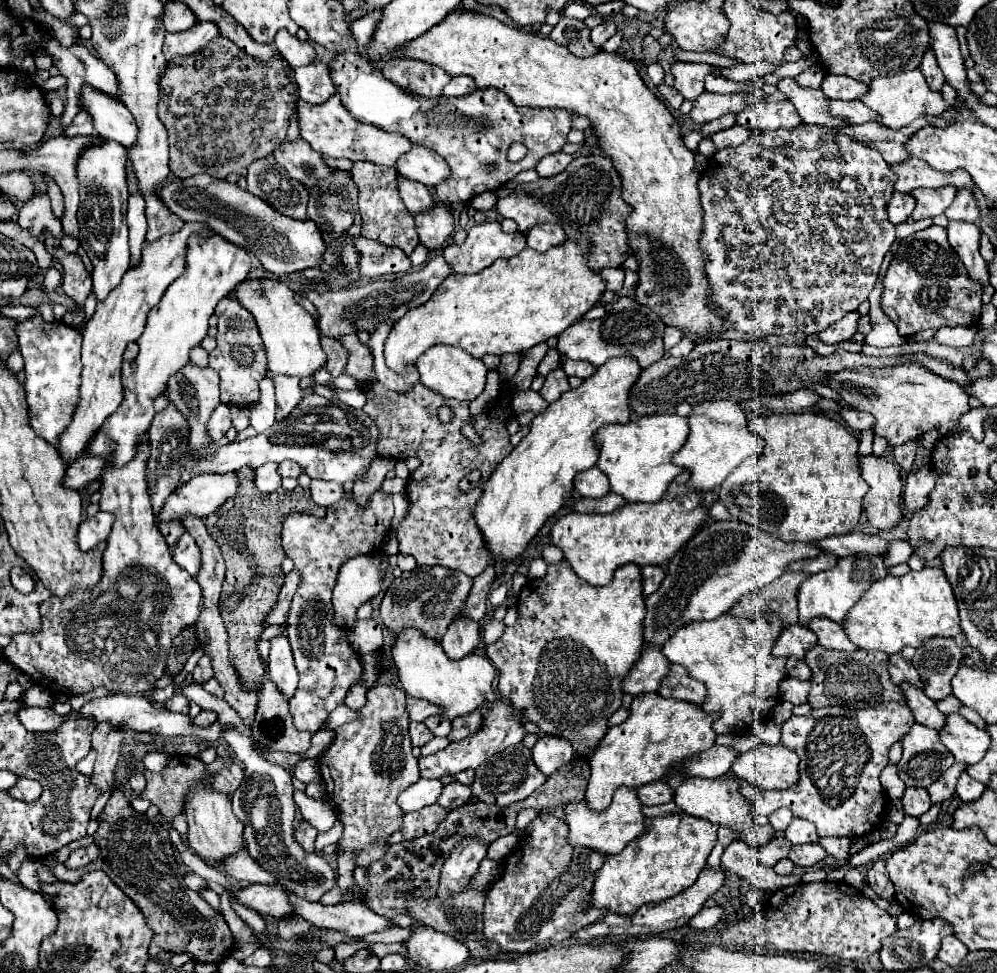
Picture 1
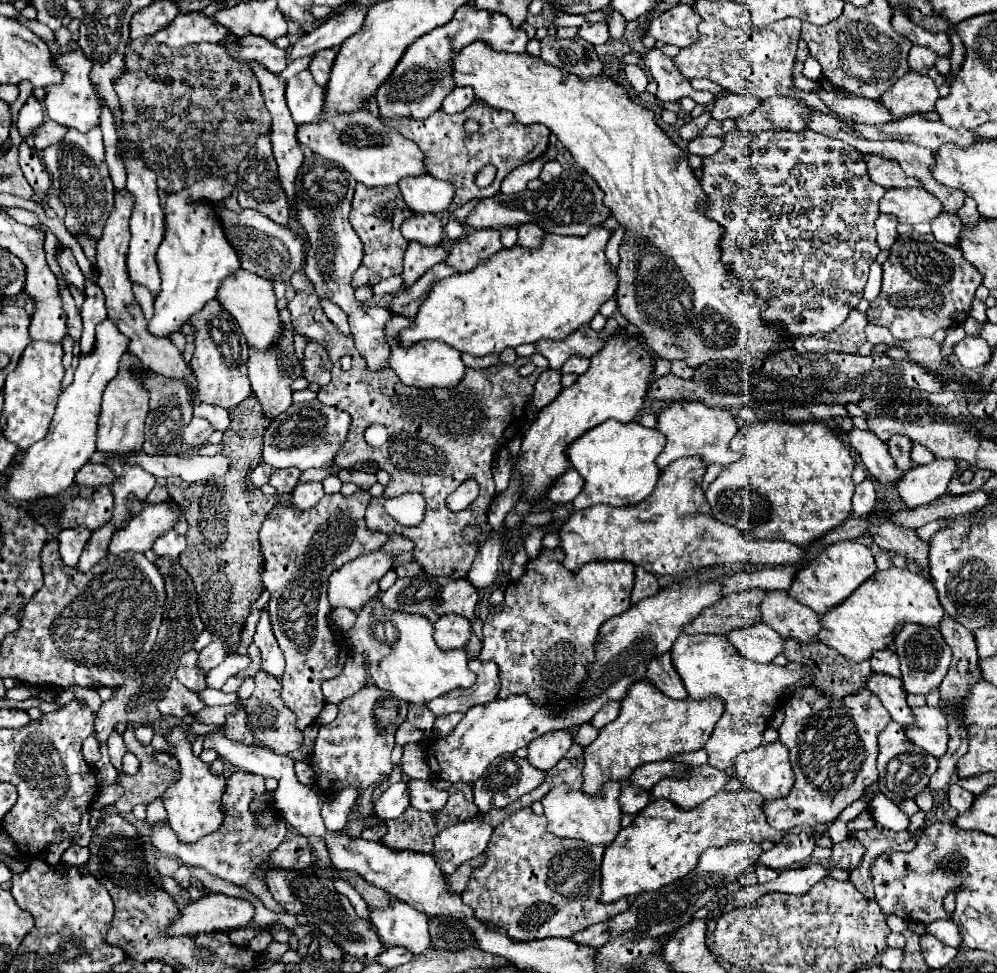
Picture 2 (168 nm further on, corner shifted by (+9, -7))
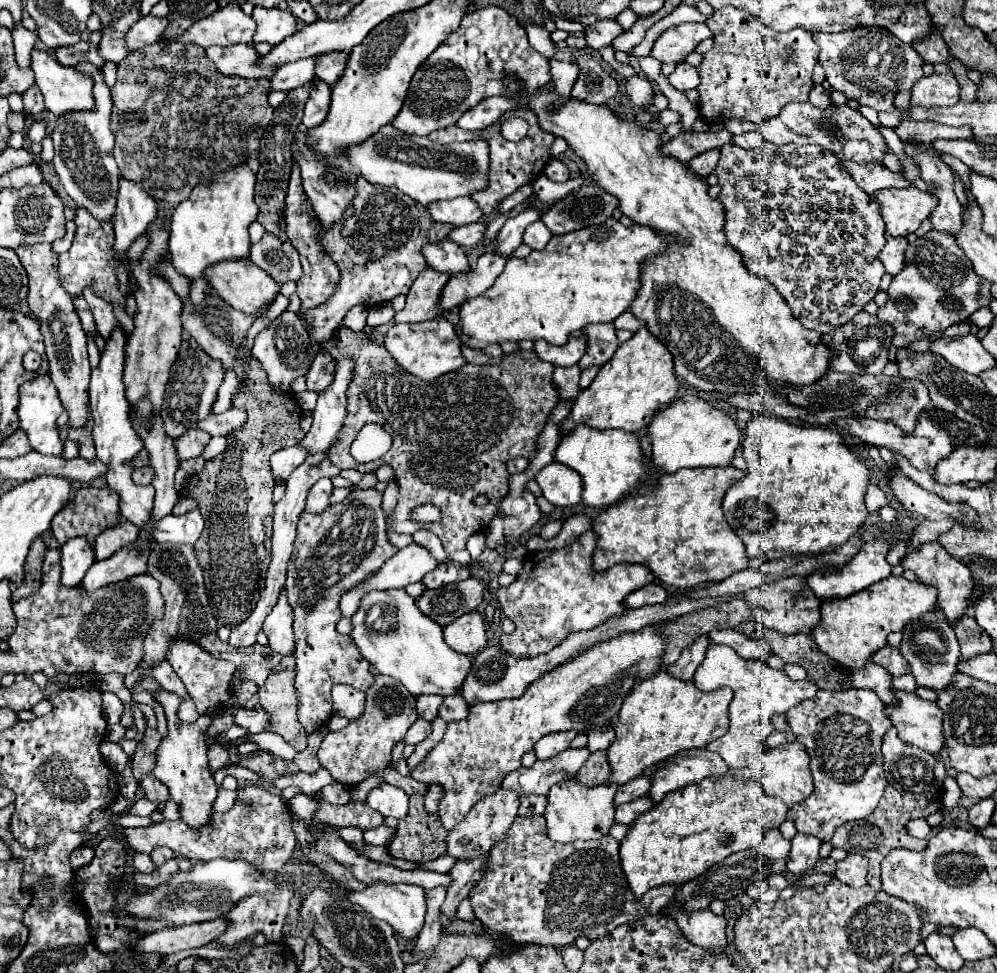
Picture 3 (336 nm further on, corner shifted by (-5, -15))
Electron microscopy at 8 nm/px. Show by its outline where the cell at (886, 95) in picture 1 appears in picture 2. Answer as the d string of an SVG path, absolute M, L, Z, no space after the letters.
M908 72L888 92L884 92L878 102L886 106L894 118L904 118L910 114L934 112L938 98L936 84L930 76Z

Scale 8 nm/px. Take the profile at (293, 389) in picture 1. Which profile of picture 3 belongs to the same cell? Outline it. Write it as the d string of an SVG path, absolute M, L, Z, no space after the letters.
M284 310L276 320L270 320L268 326L256 336L254 340L254 348L252 348L252 356L256 356L260 360L260 364L264 364L264 370L268 374L268 382L276 388L276 390L290 390L290 382L298 376L306 376L312 360L316 358L316 348L312 346L308 332L302 324L302 320L298 318L296 312Z

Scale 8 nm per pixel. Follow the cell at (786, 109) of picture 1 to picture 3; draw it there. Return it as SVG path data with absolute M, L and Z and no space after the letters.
M810 102L788 104L788 106L784 106L784 112L774 116L772 120L764 122L758 130L772 144L800 144L800 146L818 144L824 150L836 152L836 156L840 156L840 160L852 160L858 164L868 164L868 162L882 164L884 154L888 150L878 126L874 126L860 112L850 110L848 106L816 108Z

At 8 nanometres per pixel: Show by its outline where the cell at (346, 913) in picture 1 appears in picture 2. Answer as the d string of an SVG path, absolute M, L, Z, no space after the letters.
M238 770L226 782L226 792L222 796L222 802L226 806L226 812L224 812L226 820L218 832L204 836L202 840L198 840L194 844L182 844L170 826L156 826L156 828L152 828L150 842L154 844L154 848L160 854L170 856L170 858L180 858L180 862L186 866L198 866L198 868L208 870L214 876L230 880L230 882L246 888L256 898L260 898L260 902L268 910L276 912L276 914L286 914L286 910L270 894L266 882L258 876L258 868L260 868L262 860L266 860L266 856L284 840L288 830L286 830L286 822L282 820L282 816L276 810L274 812L266 810L258 820L260 828L254 826L256 818L250 814L248 806L250 806L254 794L260 794L260 792L264 792L264 778Z

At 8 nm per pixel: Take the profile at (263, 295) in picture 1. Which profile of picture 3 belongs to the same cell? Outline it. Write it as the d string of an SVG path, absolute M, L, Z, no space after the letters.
M240 258L240 260L224 260L216 264L216 266L208 266L206 268L206 278L208 284L217 293L226 304L230 304L232 308L252 314L256 310L262 310L264 304L268 304L270 300L276 298L276 294L280 292L280 284L276 284L264 270L256 268L256 264L252 264L250 258Z

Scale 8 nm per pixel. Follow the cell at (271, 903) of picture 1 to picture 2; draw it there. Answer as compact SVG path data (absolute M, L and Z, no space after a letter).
M210 892L202 900L182 908L182 918L168 928L168 934L180 936L212 930L232 930L248 926L252 918L254 904L250 900Z

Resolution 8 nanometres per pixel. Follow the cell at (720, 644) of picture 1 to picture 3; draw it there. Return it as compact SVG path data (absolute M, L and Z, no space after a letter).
M718 644L708 646L706 658L694 674L694 684L704 692L716 690L720 686L730 686L734 690L734 698L730 702L728 732L706 746L710 752L720 754L730 768L748 766L750 760L762 752L760 742L774 730L772 722L770 722L772 714L788 712L792 706L816 696L816 692L818 692L816 684L812 684L810 680L794 682L786 676L786 672L766 666L766 662L744 660L744 658L736 656L736 652L732 652L732 648L718 646Z

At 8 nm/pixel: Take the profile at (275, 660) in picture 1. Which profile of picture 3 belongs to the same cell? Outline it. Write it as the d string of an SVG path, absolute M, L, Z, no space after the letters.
M284 588L280 590L278 602L264 620L262 628L270 640L270 648L280 652L282 656L292 654L294 650L294 632L292 632L292 608L288 604Z

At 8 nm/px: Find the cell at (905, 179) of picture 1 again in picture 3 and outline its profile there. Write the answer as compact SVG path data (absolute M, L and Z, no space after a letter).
M844 162L842 168L852 176L852 180L866 194L874 194L876 190L882 190L882 188L908 188L910 186L902 174L894 174L886 166L880 166L880 164Z

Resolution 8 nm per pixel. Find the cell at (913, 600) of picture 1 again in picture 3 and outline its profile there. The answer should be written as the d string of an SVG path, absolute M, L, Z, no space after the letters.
M890 574L888 580L880 580L864 592L856 592L856 596L846 596L844 600L830 600L830 604L822 604L820 612L824 620L820 620L820 628L810 632L810 638L826 656L848 668L860 668L878 648L886 644L886 636L890 632L902 632L910 620L918 620L924 612L932 610L934 604L936 588L924 586L922 582L908 582L904 576Z

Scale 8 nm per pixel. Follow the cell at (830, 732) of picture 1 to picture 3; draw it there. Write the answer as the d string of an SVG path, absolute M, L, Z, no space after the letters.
M818 690L812 700L804 700L790 708L788 722L812 758L810 770L814 776L814 792L800 804L788 810L788 820L794 820L798 832L830 842L834 830L846 822L868 816L884 788L886 776L882 768L882 736L892 726L884 714L882 700L868 690Z

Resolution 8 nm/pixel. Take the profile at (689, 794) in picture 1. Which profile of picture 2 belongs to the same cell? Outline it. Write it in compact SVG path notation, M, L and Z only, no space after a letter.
M702 764L702 766L694 766L690 776L686 778L660 780L650 794L654 798L670 800L678 804L682 810L690 810L706 802L708 798L716 796L718 792L722 792L728 780L730 776L726 772L712 768L710 764Z

